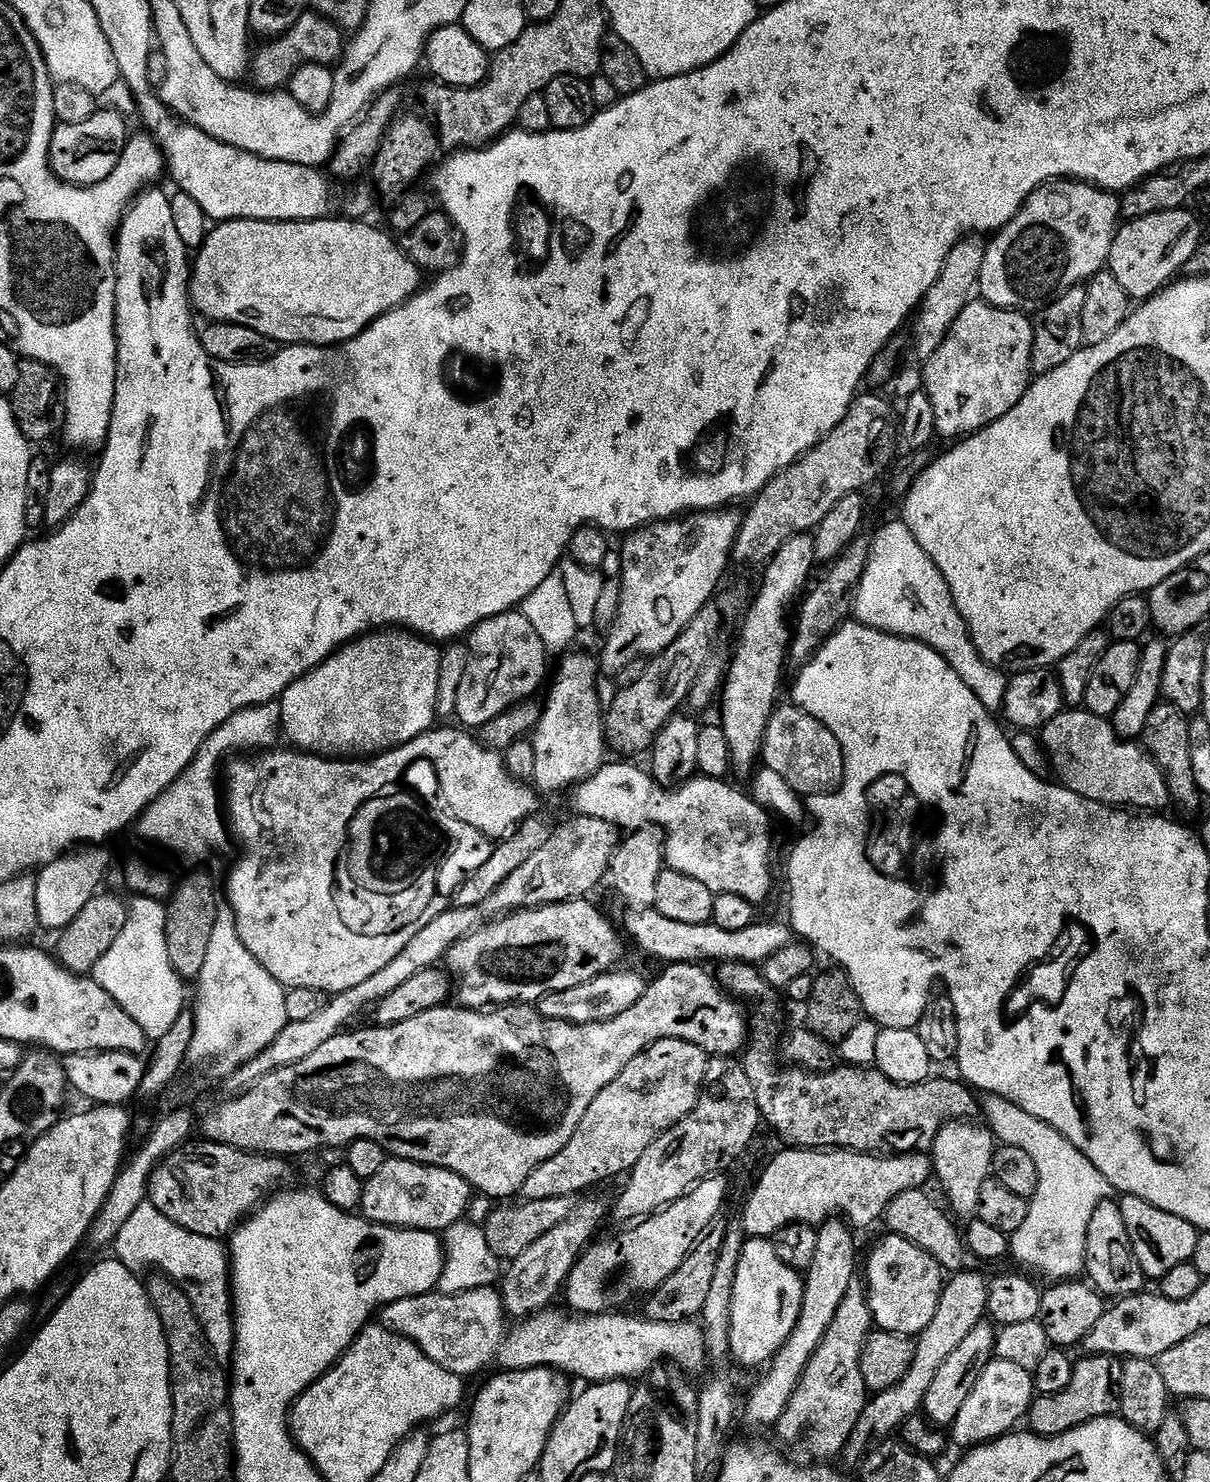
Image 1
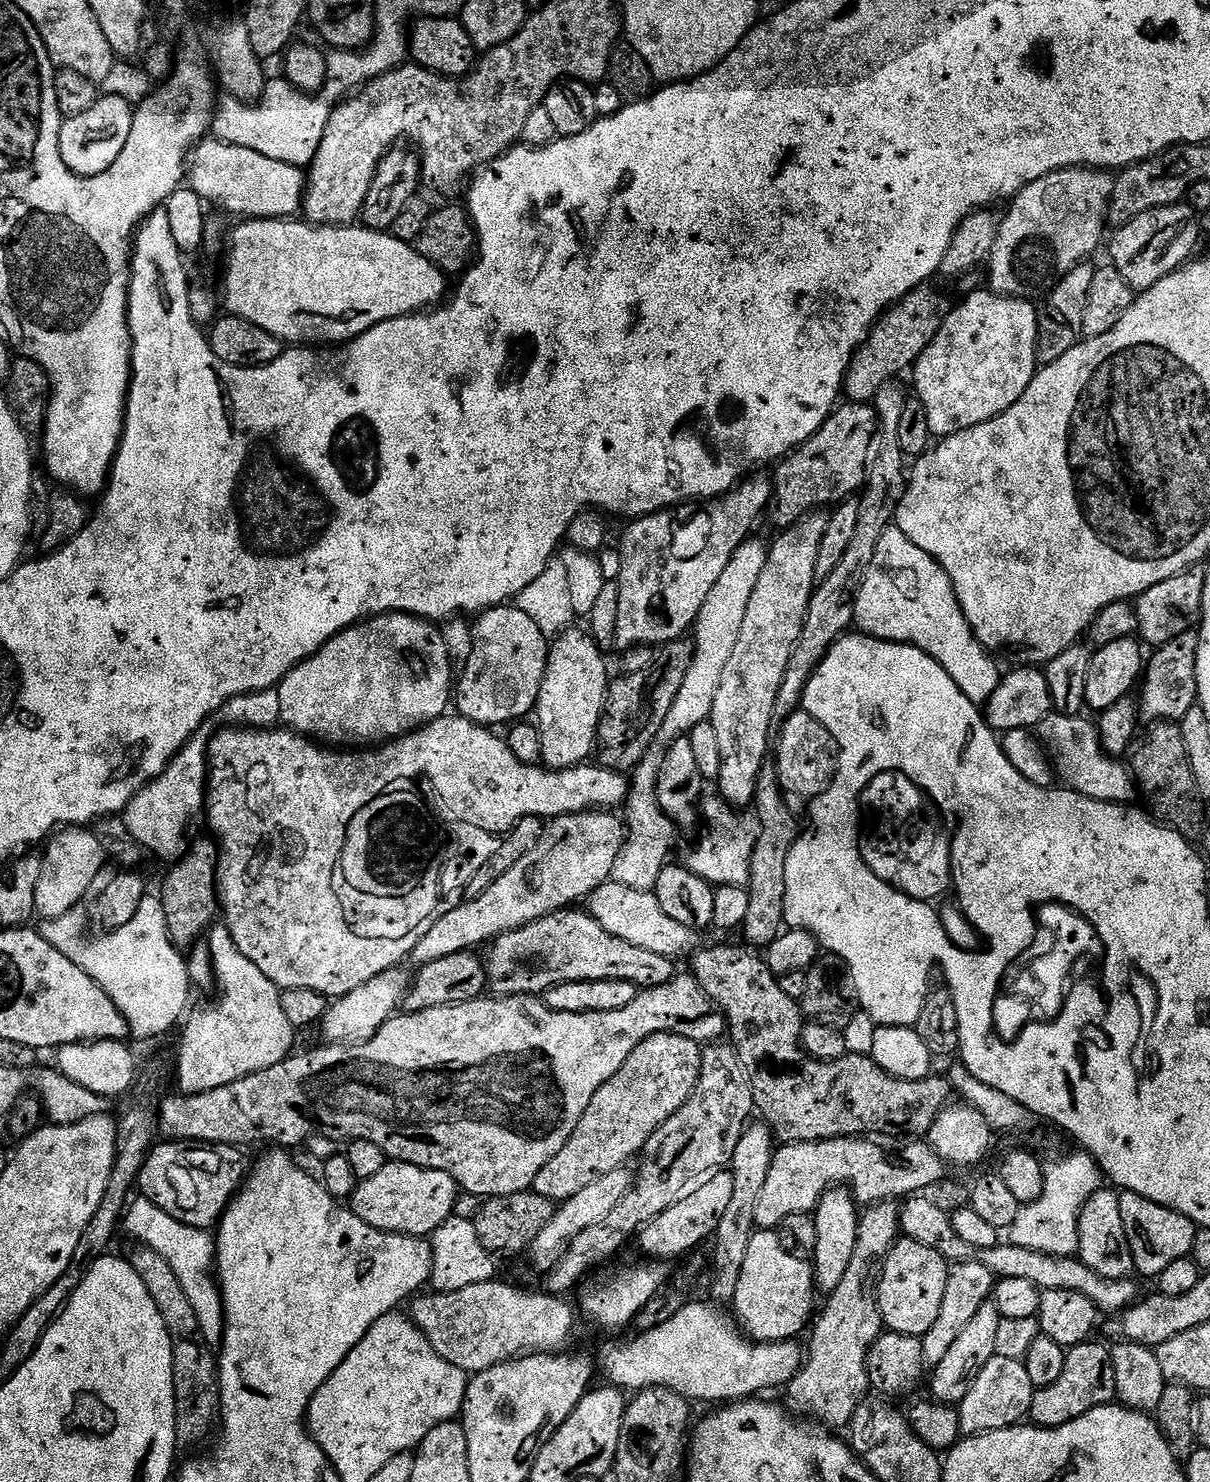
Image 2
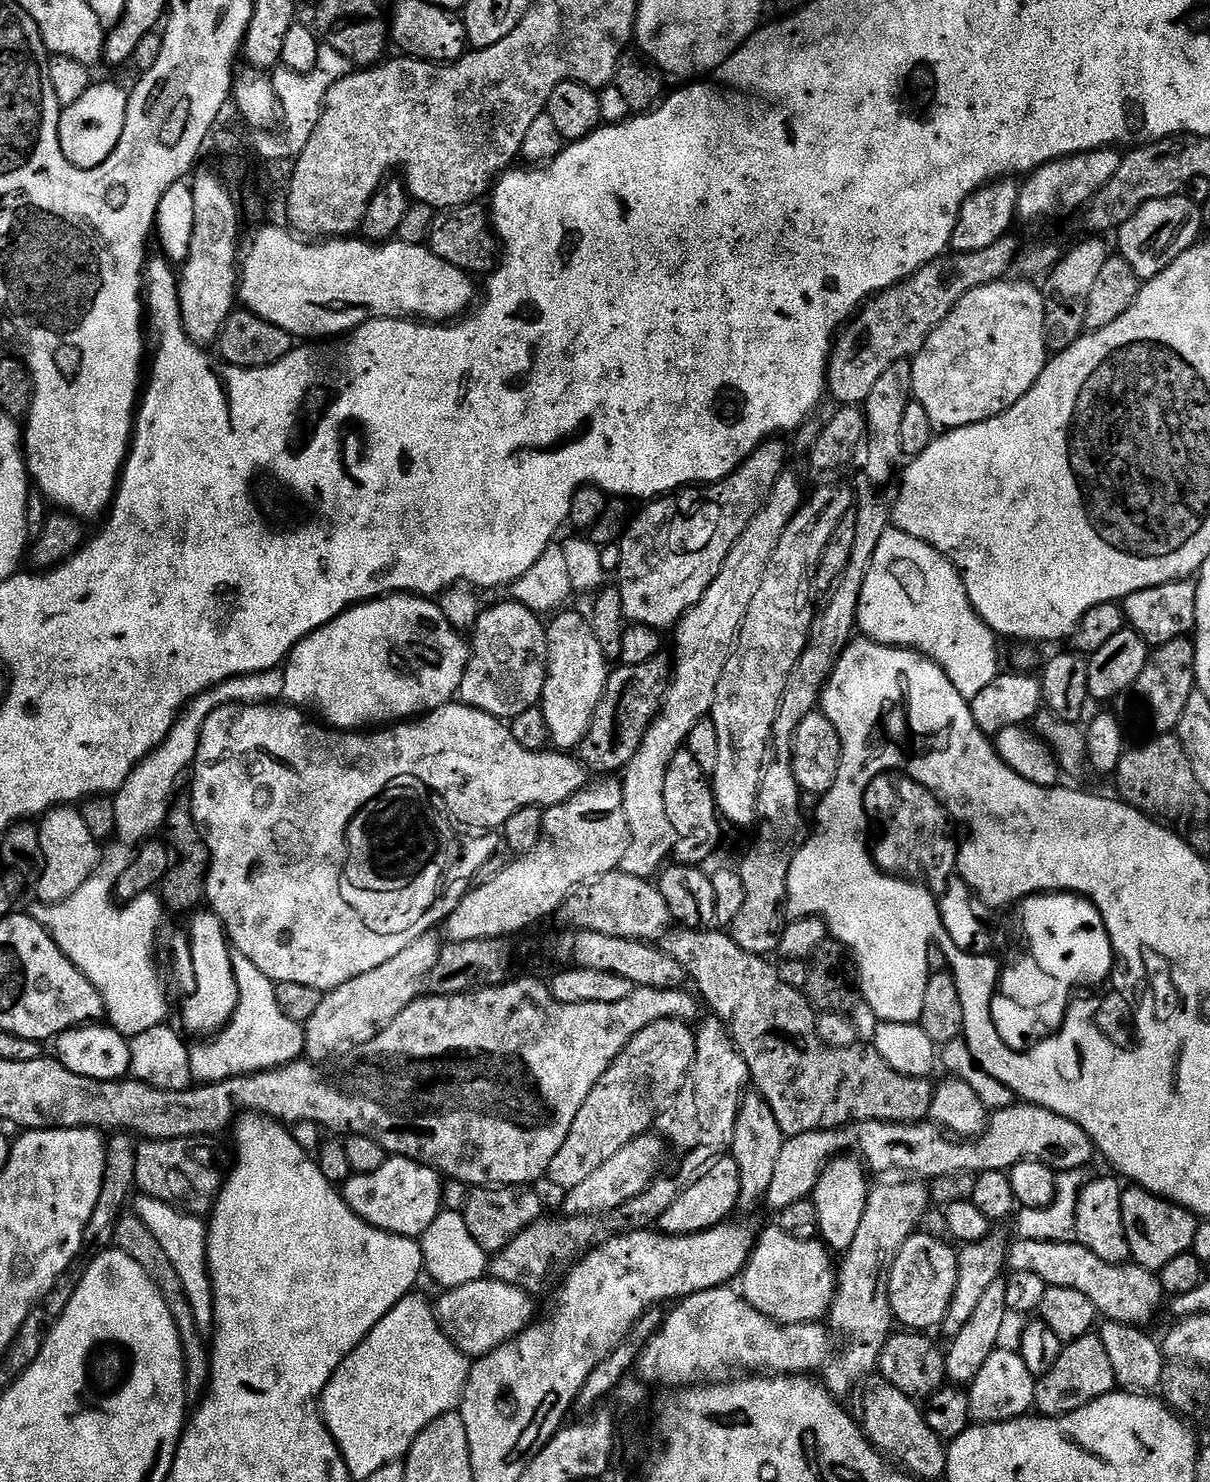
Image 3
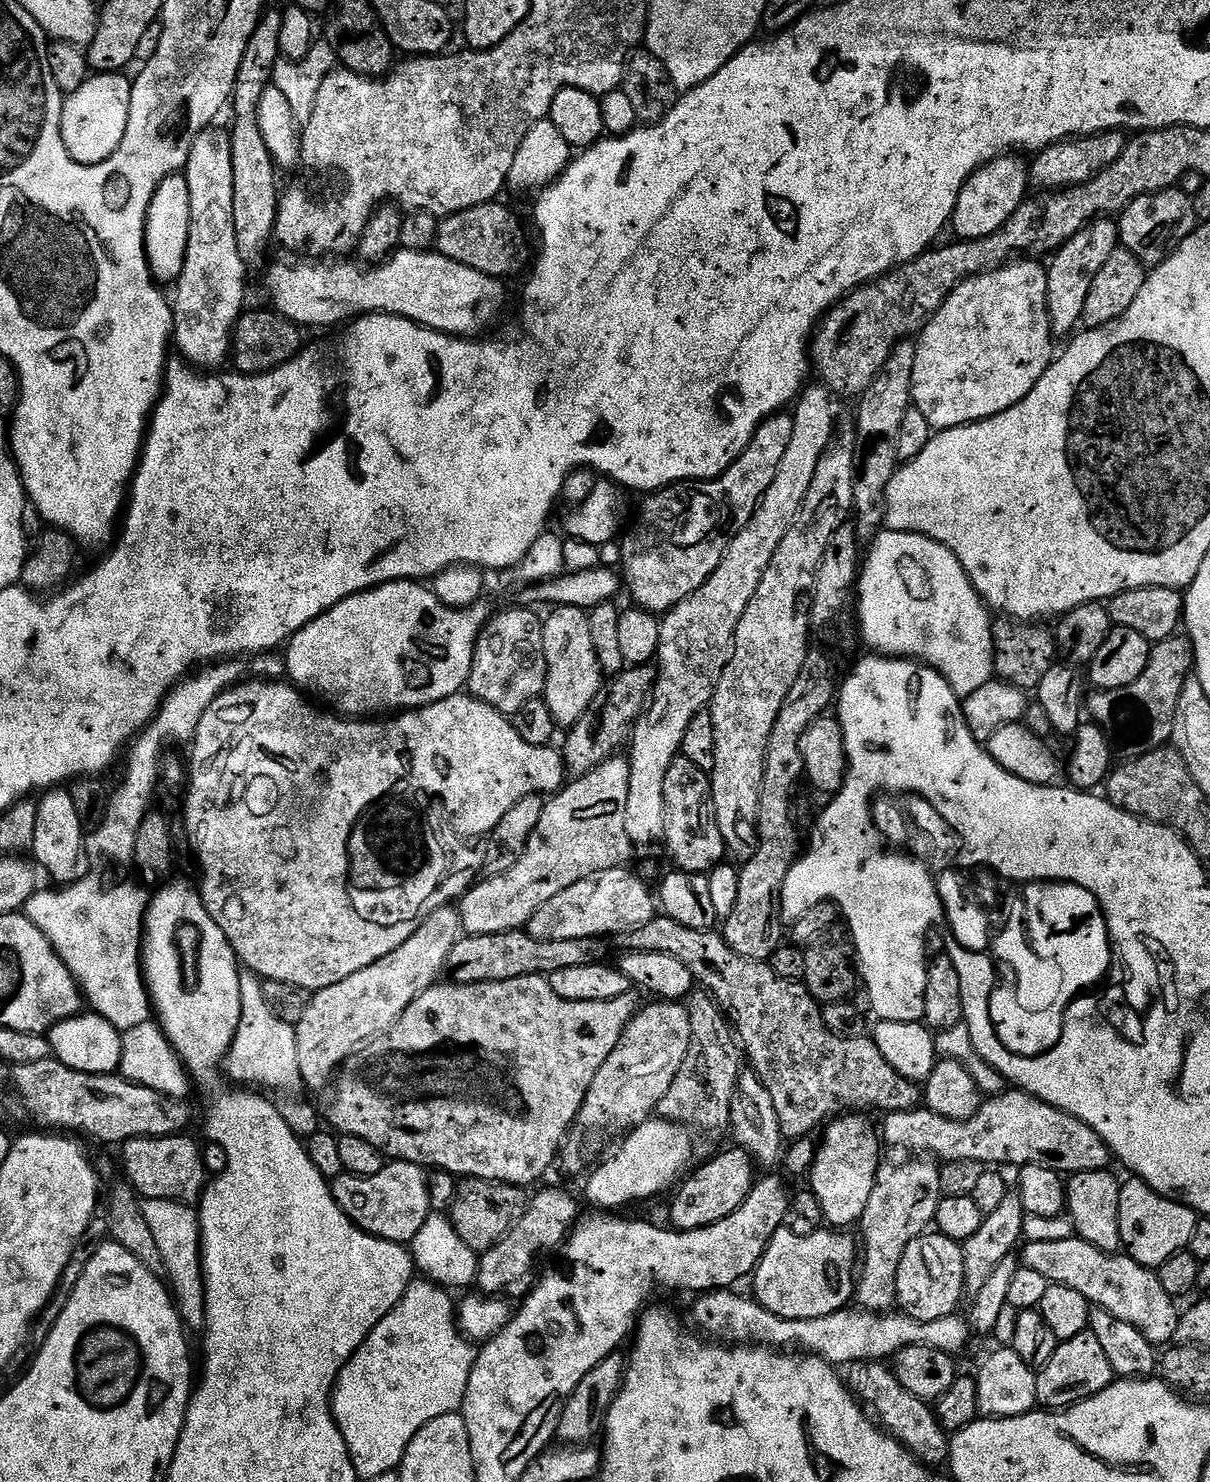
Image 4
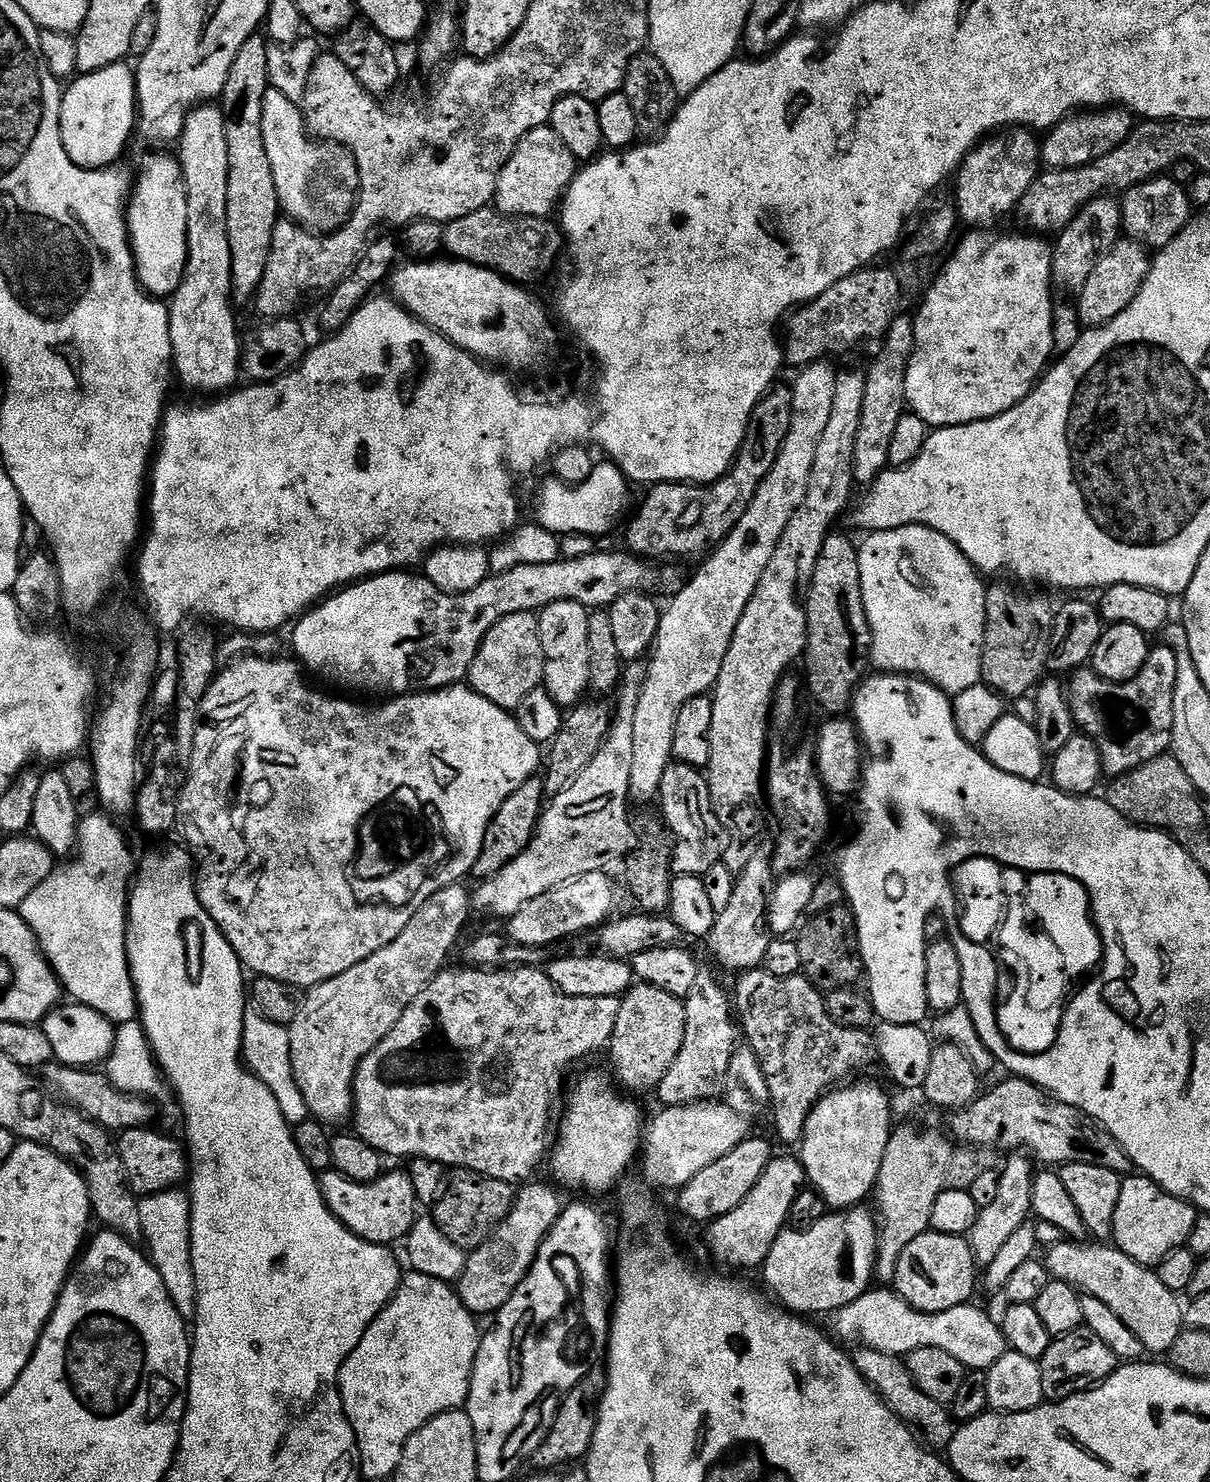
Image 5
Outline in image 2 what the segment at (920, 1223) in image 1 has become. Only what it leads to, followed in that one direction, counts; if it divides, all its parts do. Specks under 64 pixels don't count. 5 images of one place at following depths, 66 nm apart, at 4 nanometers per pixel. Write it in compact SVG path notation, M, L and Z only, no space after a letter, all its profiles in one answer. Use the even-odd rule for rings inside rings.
M923 1196L909 1197L901 1207L901 1233L907 1238L918 1241L924 1246L938 1251L949 1263L976 1260L980 1265L991 1270L992 1275L1005 1280L1006 1278L1026 1278L1034 1282L1042 1290L1074 1290L1078 1294L1086 1294L1090 1302L1096 1304L1101 1313L1115 1314L1123 1308L1135 1304L1138 1299L1135 1279L1111 1280L1102 1278L1090 1266L1086 1266L1076 1256L1047 1256L1034 1250L1026 1250L1022 1246L1014 1246L1011 1242L1001 1242L995 1248L974 1248L962 1242L954 1231L951 1213L935 1207Z

